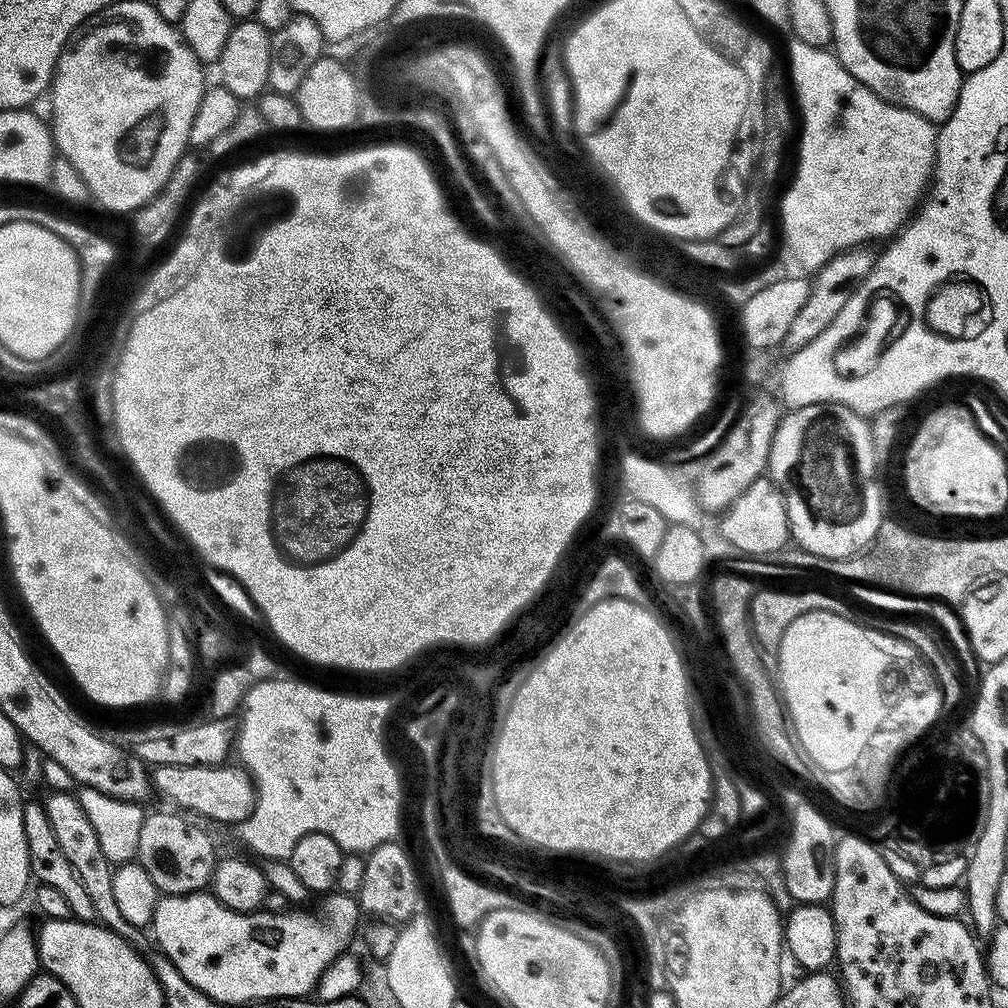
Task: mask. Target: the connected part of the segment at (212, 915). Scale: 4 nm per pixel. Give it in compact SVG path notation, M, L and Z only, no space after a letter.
M211 891L184 895L161 895L156 902L150 932L156 935L155 947L202 994L214 998L222 1006L228 1004L252 1004L262 1000L304 998L316 988L325 970L338 960L339 952L348 944L356 923L362 919L357 897L333 891L325 895L320 904L319 920L304 912L308 910L283 910L280 912L239 912L230 910L218 902Z

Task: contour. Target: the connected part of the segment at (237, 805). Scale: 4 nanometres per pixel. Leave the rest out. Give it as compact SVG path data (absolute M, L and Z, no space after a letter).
M195 764L194 766L162 766L151 773L153 789L161 792L177 809L185 813L197 812L220 824L239 826L248 817L256 805L256 783L247 768L235 766L228 768L224 764Z

